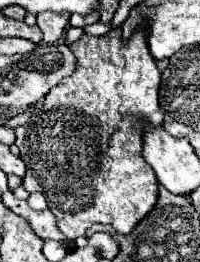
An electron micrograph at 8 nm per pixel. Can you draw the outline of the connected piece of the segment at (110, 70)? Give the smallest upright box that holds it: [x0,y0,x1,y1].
[16,29,164,239]

